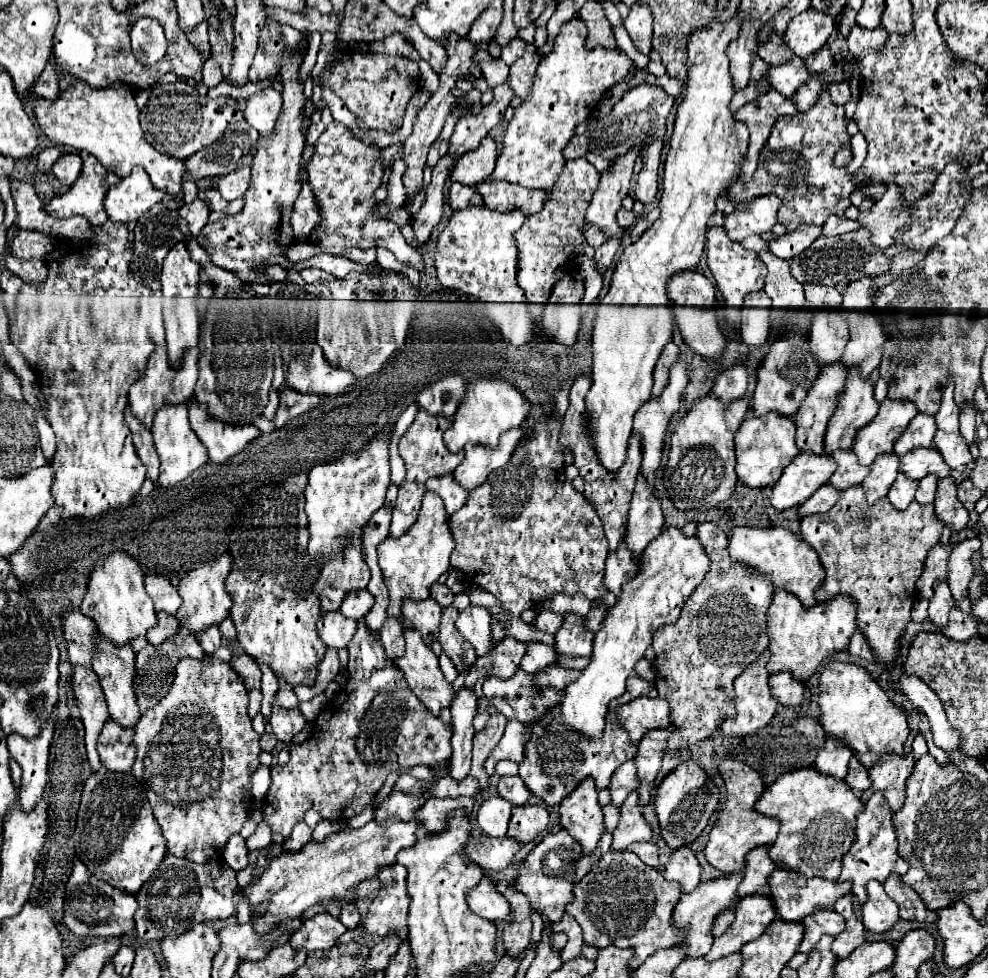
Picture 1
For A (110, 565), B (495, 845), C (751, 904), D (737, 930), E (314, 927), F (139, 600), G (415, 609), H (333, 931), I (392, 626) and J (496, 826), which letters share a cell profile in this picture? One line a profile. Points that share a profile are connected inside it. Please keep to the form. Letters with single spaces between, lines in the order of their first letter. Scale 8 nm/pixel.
A F
B
C D
E H
G
I
J

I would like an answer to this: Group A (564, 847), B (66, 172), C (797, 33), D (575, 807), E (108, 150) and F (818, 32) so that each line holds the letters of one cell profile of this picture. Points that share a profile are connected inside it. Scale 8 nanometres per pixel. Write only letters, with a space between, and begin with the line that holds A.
A
B
C F
D
E

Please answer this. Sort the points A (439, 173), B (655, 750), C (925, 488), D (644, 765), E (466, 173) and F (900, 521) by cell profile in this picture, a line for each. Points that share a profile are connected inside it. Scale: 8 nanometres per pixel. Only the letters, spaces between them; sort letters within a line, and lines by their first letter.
A
B D
C
E
F

